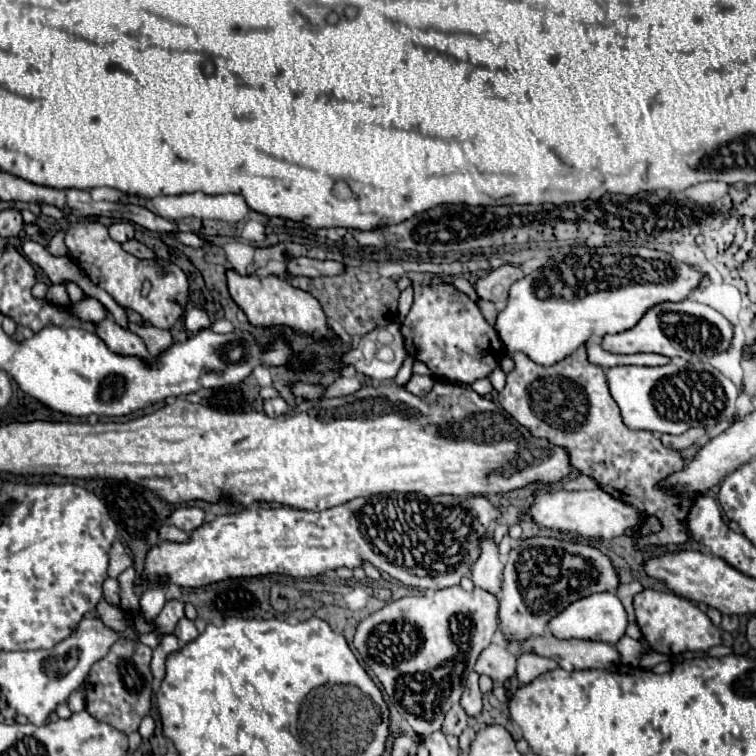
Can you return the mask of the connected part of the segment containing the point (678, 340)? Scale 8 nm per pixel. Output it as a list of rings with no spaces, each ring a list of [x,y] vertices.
[[[663,302],[651,308],[635,328],[611,334],[603,338],[603,348],[613,354],[639,354],[639,352],[655,352],[669,358],[683,358],[691,362],[691,354],[699,358],[711,358],[715,354],[731,350],[733,340],[733,324],[715,308],[695,302]]]

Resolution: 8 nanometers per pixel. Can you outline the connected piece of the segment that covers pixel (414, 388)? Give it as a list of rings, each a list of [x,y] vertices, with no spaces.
[[[413,374],[411,380],[409,380],[409,384],[405,386],[405,390],[409,390],[409,392],[415,394],[415,396],[427,396],[427,394],[431,392],[433,384],[435,384],[435,380],[433,380],[431,376],[419,376],[419,374]]]

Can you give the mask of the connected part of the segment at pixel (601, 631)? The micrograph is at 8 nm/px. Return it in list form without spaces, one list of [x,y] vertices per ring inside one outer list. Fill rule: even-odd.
[[[601,592],[601,594],[593,594],[569,604],[561,614],[557,614],[549,622],[549,630],[553,636],[565,638],[565,640],[579,638],[579,640],[597,640],[597,642],[617,644],[617,640],[625,636],[627,624],[629,624],[629,618],[621,600],[611,592]]]

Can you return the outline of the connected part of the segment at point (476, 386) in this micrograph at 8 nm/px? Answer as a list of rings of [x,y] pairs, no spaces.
[[[481,378],[481,380],[475,380],[473,384],[461,384],[461,386],[463,386],[463,388],[473,390],[473,392],[477,392],[479,396],[487,396],[487,394],[493,390],[493,386],[491,386],[489,378]]]

